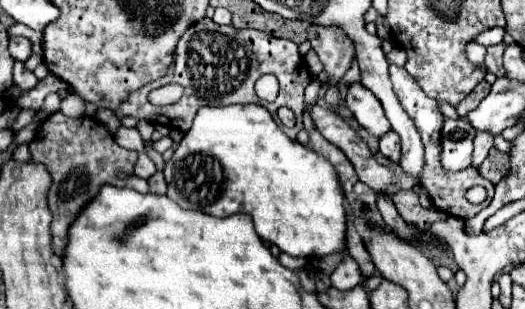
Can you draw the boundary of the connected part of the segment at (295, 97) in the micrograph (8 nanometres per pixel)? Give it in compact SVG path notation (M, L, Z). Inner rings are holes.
M204 17L198 23L190 25L186 33L180 37L176 53L174 53L174 67L170 67L168 75L144 85L138 91L132 91L130 97L118 107L114 113L118 117L132 115L136 119L146 119L150 123L160 123L170 129L188 131L192 119L202 105L232 105L232 103L262 103L278 123L276 111L278 107L286 105L296 113L294 129L284 129L290 139L296 139L296 133L302 129L302 111L304 111L304 87L310 83L308 65L304 65L304 57L298 53L296 43L288 39L278 39L264 31L256 29L236 29L232 25L216 25L212 19ZM272 73L280 83L280 95L274 103L262 101L254 93L254 83L258 77ZM166 83L180 83L184 87L184 95L178 103L168 107L154 107L148 103L148 93L156 87Z

